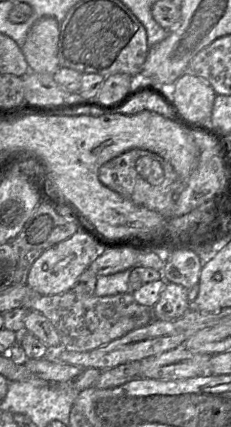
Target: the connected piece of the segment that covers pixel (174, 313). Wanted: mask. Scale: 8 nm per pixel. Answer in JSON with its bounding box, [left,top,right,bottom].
[152,283,190,321]

